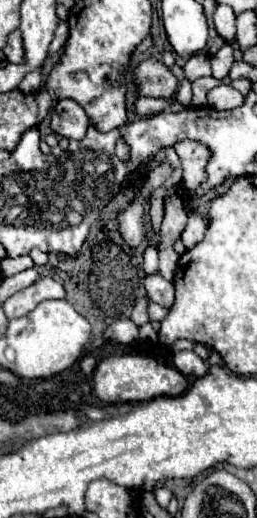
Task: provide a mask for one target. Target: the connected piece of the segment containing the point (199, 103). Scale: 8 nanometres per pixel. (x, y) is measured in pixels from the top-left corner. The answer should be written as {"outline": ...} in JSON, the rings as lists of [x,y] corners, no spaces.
{"outline":[[[212,76],[203,77],[192,82],[192,102],[191,105],[193,107],[203,107],[208,106],[207,102],[207,92],[211,90],[211,88],[216,85],[231,83],[231,79],[229,77],[224,78],[223,80],[216,80]]]}

